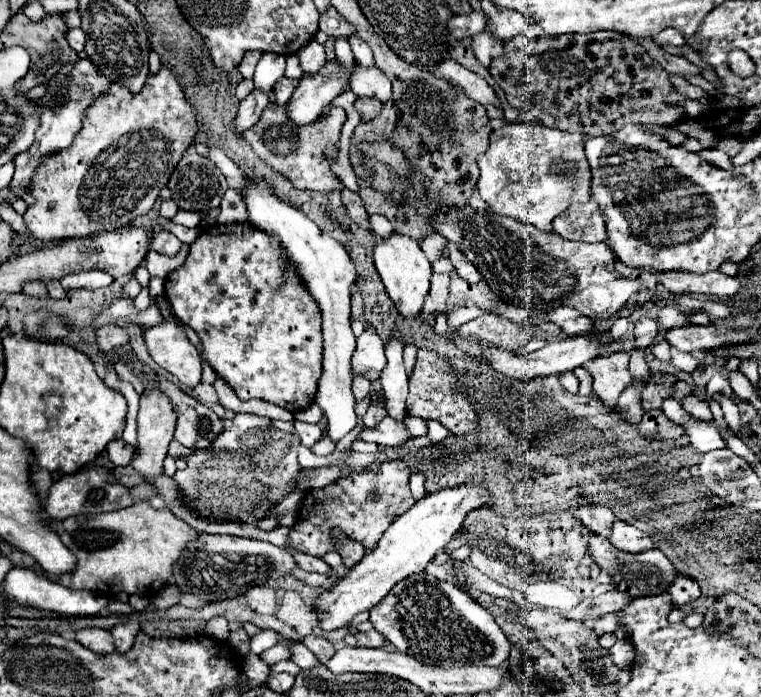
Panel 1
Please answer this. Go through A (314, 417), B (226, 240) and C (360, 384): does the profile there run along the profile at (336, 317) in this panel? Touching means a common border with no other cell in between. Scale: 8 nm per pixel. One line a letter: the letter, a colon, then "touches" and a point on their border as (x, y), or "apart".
A: touches (319, 405)
B: touches (309, 293)
C: touches (352, 390)

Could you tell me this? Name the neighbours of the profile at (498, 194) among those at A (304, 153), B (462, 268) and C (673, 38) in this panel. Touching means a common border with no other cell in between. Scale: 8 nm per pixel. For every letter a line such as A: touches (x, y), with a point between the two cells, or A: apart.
A: apart
B: apart
C: apart

